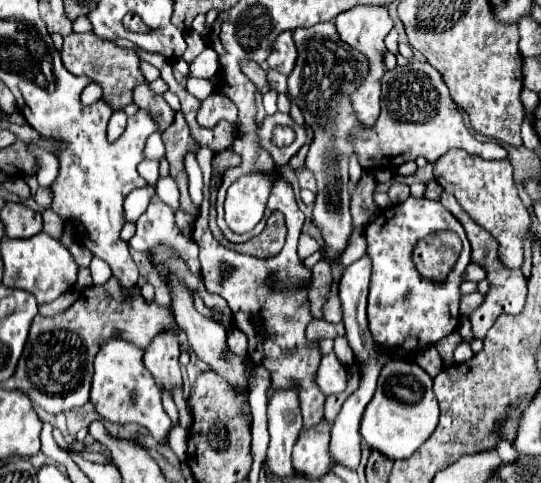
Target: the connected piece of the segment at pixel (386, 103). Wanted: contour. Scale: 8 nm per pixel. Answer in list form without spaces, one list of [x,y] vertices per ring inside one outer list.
[[[409,61],[405,67],[387,71],[381,83],[381,115],[377,123],[351,133],[351,145],[365,171],[379,169],[375,165],[393,165],[395,169],[407,161],[415,161],[419,155],[433,163],[449,149],[465,149],[483,159],[507,159],[505,147],[499,143],[481,143],[467,131],[443,77],[429,63]]]

